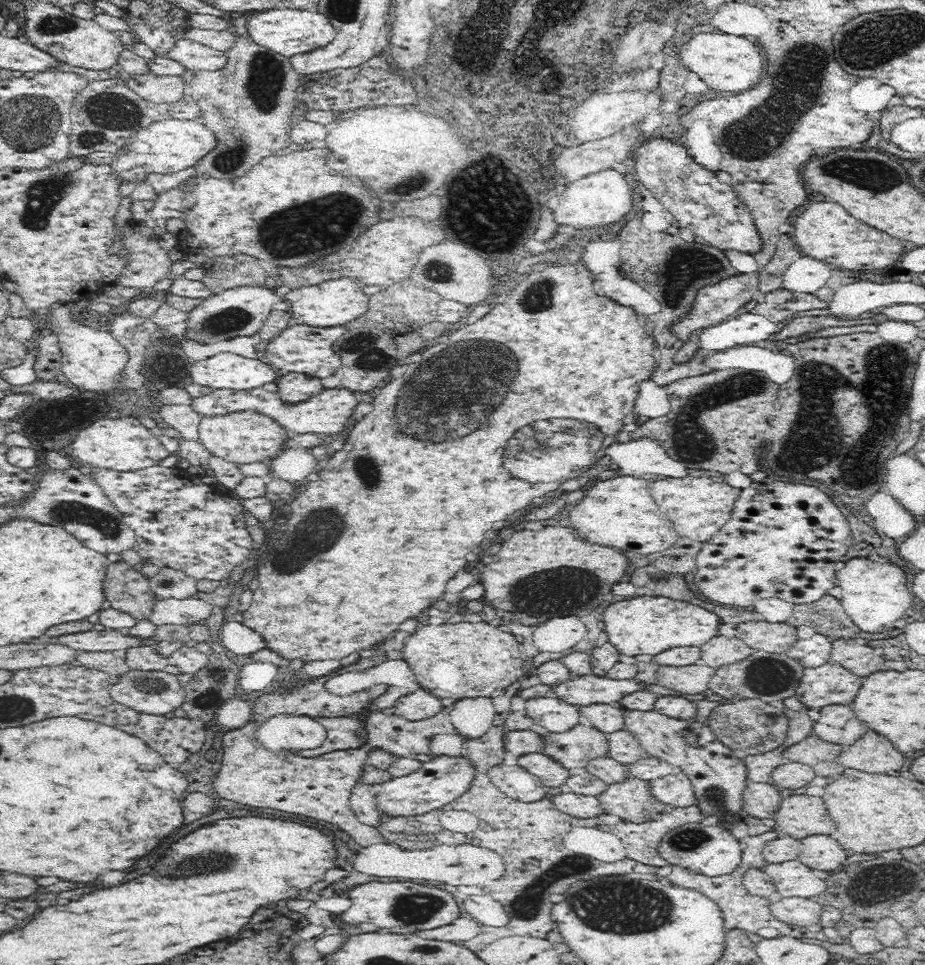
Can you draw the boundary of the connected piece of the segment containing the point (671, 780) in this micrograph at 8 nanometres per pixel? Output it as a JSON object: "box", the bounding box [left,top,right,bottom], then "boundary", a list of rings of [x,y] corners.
{"box":[650,772,698,808],"boundary":[[[684,772],[650,780],[650,792],[664,805],[672,804],[682,808],[698,805],[698,791],[695,790],[690,776]]]}

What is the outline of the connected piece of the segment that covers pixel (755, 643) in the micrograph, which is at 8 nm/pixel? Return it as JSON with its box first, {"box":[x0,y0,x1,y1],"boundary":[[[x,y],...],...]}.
{"box":[720,620,799,654],"boundary":[[[761,620],[722,623],[720,634],[728,638],[739,638],[753,650],[764,650],[774,654],[784,653],[799,639],[796,627],[788,622],[770,623]]]}

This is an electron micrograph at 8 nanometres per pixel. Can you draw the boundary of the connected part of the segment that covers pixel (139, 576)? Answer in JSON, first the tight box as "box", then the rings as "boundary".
{"box":[104,562,156,620],"boundary":[[[126,562],[112,563],[104,581],[109,606],[132,615],[136,620],[148,619],[156,602],[154,592],[149,587],[149,579],[142,571],[132,569]]]}

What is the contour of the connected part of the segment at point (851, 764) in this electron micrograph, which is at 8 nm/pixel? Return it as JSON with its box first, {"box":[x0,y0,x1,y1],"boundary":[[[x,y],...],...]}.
{"box":[838,728,904,774],"boundary":[[[872,728],[866,730],[860,740],[856,740],[848,750],[842,750],[838,756],[838,762],[846,768],[880,774],[900,770],[904,766],[904,760],[904,754],[898,752],[886,736],[874,732]]]}

